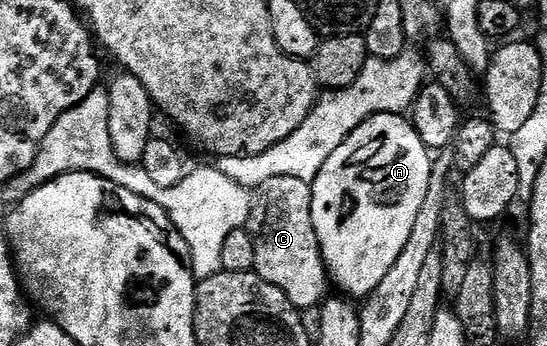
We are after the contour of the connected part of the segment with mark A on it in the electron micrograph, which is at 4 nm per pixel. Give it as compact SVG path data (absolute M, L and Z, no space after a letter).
M379 113L366 119L344 140L342 147L338 147L338 151L326 159L322 171L318 171L310 183L312 214L314 231L324 256L324 267L335 288L336 285L340 288L337 290L352 299L367 299L389 274L414 231L422 203L426 203L433 160L433 154L422 143L411 120L398 113Z

